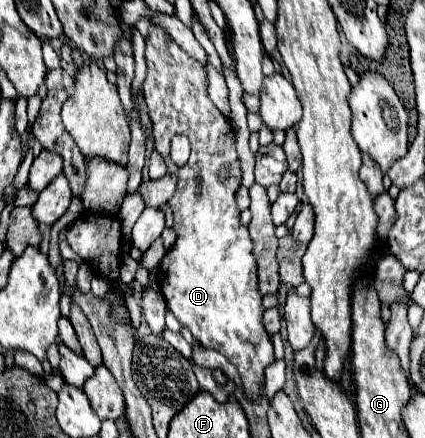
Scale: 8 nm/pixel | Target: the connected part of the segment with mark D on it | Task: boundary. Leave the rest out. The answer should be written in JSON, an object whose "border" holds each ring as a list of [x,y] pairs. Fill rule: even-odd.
{"border":[[[151,26],[147,36],[147,48],[145,48],[145,60],[147,60],[147,78],[143,82],[143,94],[149,108],[149,116],[153,122],[153,136],[155,136],[155,150],[165,158],[167,172],[175,174],[179,184],[175,190],[175,196],[169,200],[169,206],[173,208],[175,216],[175,232],[177,240],[173,248],[165,254],[157,278],[161,284],[161,292],[175,314],[175,318],[187,326],[195,340],[199,340],[205,348],[215,348],[221,352],[231,364],[237,366],[241,382],[249,400],[257,400],[260,396],[260,385],[264,378],[265,366],[275,362],[273,354],[273,342],[269,332],[263,324],[263,296],[259,292],[257,284],[257,266],[253,256],[253,242],[249,238],[247,226],[241,226],[239,222],[239,210],[235,204],[235,194],[241,186],[241,170],[239,170],[239,158],[235,152],[235,140],[229,120],[215,108],[215,104],[205,94],[205,68],[195,58],[187,56],[159,26]],[[175,134],[185,134],[191,142],[191,156],[189,162],[181,168],[175,166],[175,162],[169,156],[169,144]],[[229,168],[229,176],[221,180],[219,170]],[[197,176],[201,178],[201,196],[195,194],[197,188]]]}

